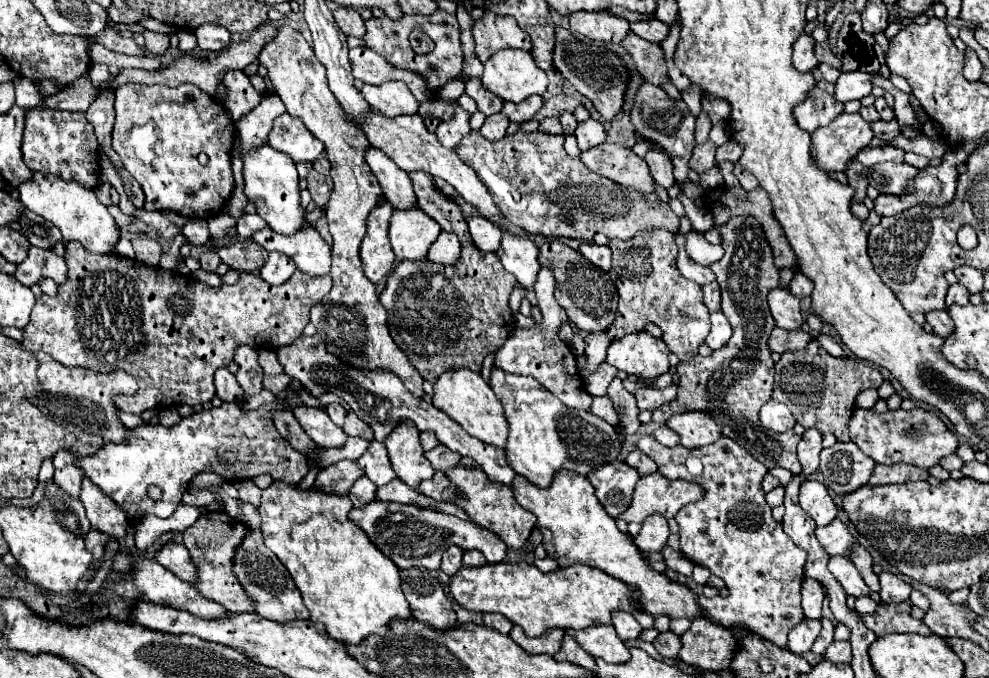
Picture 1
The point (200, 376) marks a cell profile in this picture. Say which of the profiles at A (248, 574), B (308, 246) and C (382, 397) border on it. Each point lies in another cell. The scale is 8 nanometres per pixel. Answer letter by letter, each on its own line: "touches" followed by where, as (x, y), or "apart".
A: apart
B: touches (311, 275)
C: touches (288, 343)

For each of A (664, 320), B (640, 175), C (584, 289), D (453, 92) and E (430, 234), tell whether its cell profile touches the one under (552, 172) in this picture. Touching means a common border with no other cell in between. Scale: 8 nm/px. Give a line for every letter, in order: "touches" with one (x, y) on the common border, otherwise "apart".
A: touches (642, 232)
B: touches (618, 183)
C: touches (550, 238)
D: apart
E: apart

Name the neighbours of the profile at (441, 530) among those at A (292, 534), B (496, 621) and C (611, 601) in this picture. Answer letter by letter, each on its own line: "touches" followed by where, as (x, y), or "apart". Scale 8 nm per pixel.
A: touches (371, 540)
B: apart
C: touches (494, 563)

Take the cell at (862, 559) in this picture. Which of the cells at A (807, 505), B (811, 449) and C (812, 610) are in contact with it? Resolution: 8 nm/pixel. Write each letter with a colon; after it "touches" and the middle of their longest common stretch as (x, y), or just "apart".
A: apart
B: apart
C: apart

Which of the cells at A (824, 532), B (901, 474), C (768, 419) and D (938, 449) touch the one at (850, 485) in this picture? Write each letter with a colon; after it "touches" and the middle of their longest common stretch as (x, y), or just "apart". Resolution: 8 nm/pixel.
A: apart
B: touches (871, 474)
C: apart
D: touches (863, 451)

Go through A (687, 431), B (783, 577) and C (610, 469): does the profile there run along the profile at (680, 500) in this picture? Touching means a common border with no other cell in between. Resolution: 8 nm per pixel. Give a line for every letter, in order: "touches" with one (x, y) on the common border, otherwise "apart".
A: apart
B: touches (686, 480)
C: touches (631, 497)

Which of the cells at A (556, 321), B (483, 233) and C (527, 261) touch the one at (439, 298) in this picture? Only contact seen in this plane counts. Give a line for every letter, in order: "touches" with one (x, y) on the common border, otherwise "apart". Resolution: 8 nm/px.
A: touches (505, 340)
B: touches (474, 243)
C: touches (506, 269)

